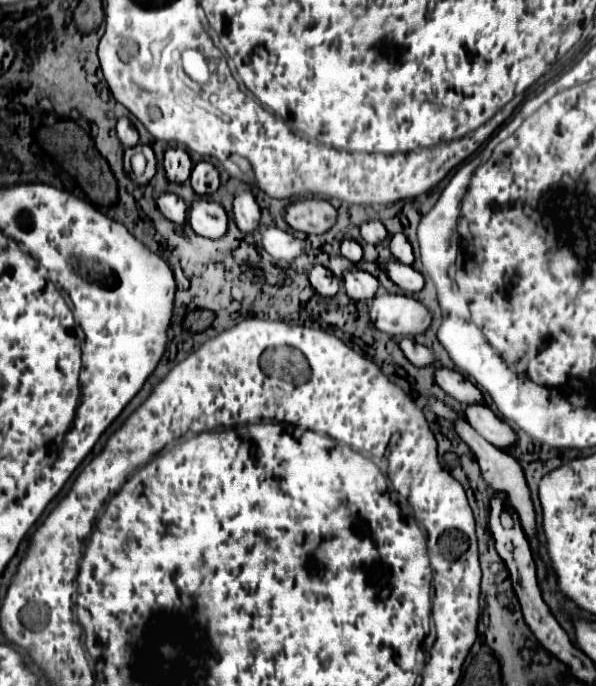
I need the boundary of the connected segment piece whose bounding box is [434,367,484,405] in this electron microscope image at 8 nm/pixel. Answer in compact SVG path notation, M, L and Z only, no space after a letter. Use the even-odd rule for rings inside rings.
M436 367L434 379L436 379L436 385L440 385L450 397L458 399L462 405L466 405L466 403L484 403L480 389L476 385L472 385L466 377L462 377L454 369Z

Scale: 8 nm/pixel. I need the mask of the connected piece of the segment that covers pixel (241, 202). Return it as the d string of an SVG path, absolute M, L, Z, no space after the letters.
M240 191L232 199L232 213L234 213L234 223L240 231L250 233L258 227L260 223L260 207L252 195L252 191Z

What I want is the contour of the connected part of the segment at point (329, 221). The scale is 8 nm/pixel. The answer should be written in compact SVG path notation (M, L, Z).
M300 197L284 209L284 221L296 231L318 235L334 225L336 209L326 199Z

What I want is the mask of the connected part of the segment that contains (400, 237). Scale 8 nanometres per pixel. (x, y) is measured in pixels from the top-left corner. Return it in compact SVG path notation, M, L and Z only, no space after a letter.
M396 233L390 237L390 251L396 259L400 259L402 263L412 265L414 263L414 253L412 253L412 245L408 241L408 237L404 233Z

